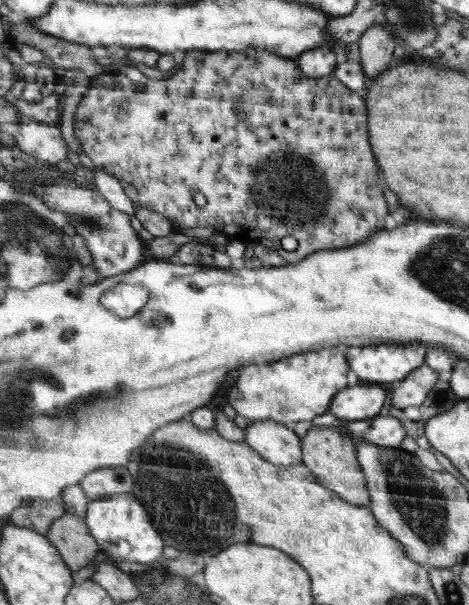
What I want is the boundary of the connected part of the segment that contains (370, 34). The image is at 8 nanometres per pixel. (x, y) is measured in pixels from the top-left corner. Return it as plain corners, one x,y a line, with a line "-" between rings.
375,23
367,29
358,39
356,46
360,53
359,62
369,79
374,79
391,67
389,59
395,49
395,41
379,24

